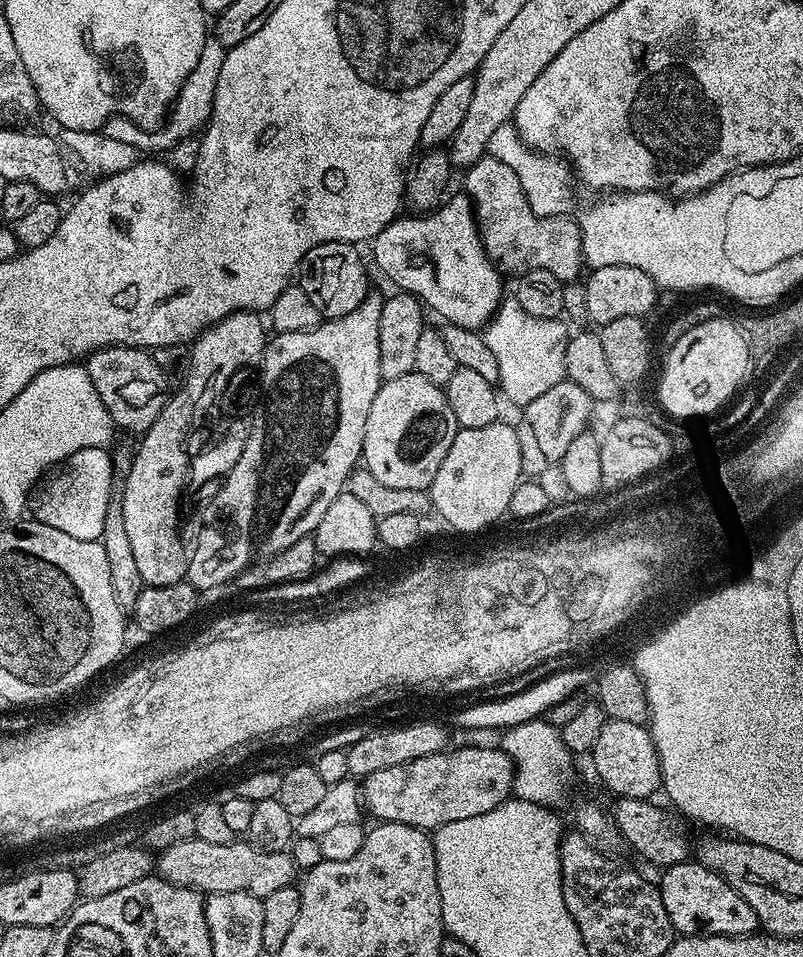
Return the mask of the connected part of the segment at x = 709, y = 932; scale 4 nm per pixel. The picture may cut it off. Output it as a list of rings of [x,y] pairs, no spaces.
[[[699,862],[675,864],[659,875],[662,906],[666,906],[672,927],[680,936],[751,936],[760,928],[760,919],[750,910],[746,898]]]

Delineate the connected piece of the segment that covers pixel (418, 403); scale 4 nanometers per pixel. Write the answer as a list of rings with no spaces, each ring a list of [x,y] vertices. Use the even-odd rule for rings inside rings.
[[[415,371],[402,378],[383,381],[378,394],[374,394],[374,402],[370,405],[370,415],[366,417],[363,467],[368,468],[370,474],[374,474],[378,482],[382,482],[382,486],[390,486],[398,490],[431,489],[434,474],[438,474],[438,466],[442,466],[442,458],[446,458],[457,431],[454,410],[450,410],[450,402],[441,385],[422,378]]]

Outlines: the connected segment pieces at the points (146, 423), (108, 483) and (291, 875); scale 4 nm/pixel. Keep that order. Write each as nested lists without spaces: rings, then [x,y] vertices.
[[[99,348],[87,357],[86,367],[90,374],[90,382],[94,382],[94,390],[98,390],[98,398],[102,398],[102,406],[110,414],[117,429],[135,434],[147,432],[150,426],[162,414],[170,395],[169,377],[154,362],[152,352],[143,348]]]
[[[91,447],[80,450],[63,461],[40,485],[40,490],[35,491],[32,500],[33,517],[44,525],[53,526],[64,534],[72,535],[82,541],[99,540],[102,528],[105,525],[106,510],[112,503],[112,488],[116,478],[115,463],[111,453],[100,447]]]
[[[197,838],[178,841],[159,853],[154,868],[161,880],[183,888],[195,888],[201,894],[249,892],[263,898],[295,881],[298,869],[287,851],[267,852],[251,842],[243,843],[218,845]]]

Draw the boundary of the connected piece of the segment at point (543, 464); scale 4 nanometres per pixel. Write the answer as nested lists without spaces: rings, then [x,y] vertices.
[[[570,379],[559,380],[546,394],[538,394],[530,403],[523,405],[520,421],[514,427],[518,434],[518,447],[522,450],[522,470],[528,478],[539,478],[542,470],[560,463],[570,442],[589,427],[594,401],[582,386]]]

